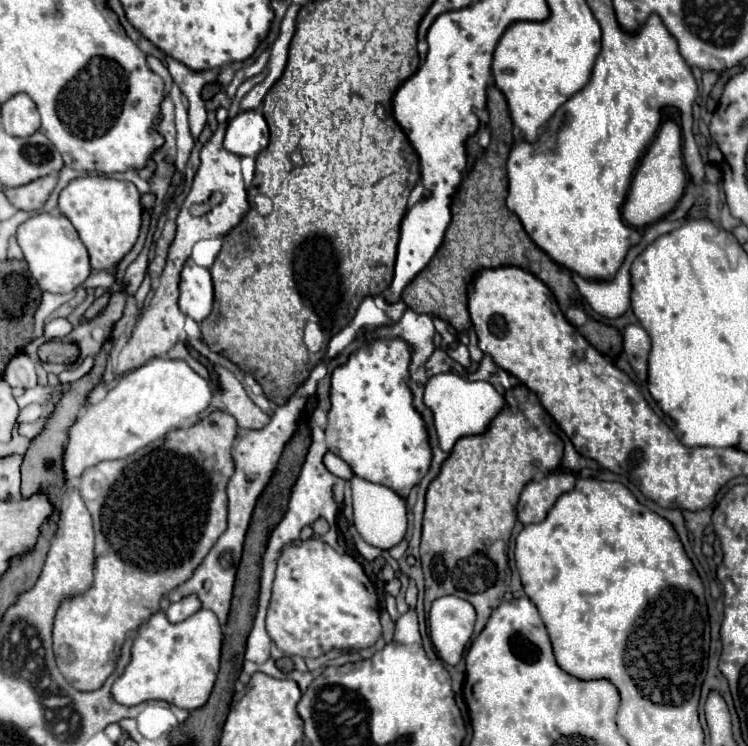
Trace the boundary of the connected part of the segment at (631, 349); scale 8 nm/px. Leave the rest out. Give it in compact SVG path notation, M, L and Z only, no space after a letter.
M629 324L623 330L623 350L629 358L631 368L635 370L639 380L647 378L647 356L649 356L649 334L641 324Z

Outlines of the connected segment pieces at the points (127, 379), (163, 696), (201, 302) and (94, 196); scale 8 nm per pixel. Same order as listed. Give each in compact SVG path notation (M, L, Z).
M153 358L141 368L123 376L107 396L93 406L87 406L67 432L63 450L65 480L79 478L83 470L115 458L127 458L171 428L181 428L193 422L199 412L211 404L213 392L207 380L193 372L181 360Z
M201 608L181 624L169 624L163 610L153 614L137 632L131 662L113 684L113 698L119 704L135 706L145 700L165 700L185 710L207 704L221 660L223 628L215 612Z
M187 260L181 272L181 296L179 296L181 310L201 322L211 314L213 308L213 280L207 268L197 266L193 260Z
M85 176L85 178L75 178L59 196L59 210L61 214L65 214L71 224L75 226L75 230L79 232L79 238L83 240L83 244L89 250L89 258L91 258L91 266L95 270L105 270L111 268L115 264L119 264L133 248L137 236L139 236L139 228L141 228L141 194L135 188L133 182L123 182L123 180L115 180L115 178L105 178L105 176Z

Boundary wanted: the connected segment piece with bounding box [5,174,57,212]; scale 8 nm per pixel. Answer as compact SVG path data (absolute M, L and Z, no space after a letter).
M51 174L51 176L43 176L39 180L33 180L33 182L25 184L25 186L7 188L5 196L17 210L37 212L47 202L47 198L53 192L55 184L57 184L57 174Z

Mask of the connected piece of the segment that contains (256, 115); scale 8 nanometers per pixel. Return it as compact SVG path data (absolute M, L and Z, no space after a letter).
M239 112L227 126L225 148L239 156L257 156L269 144L269 126L261 112Z

